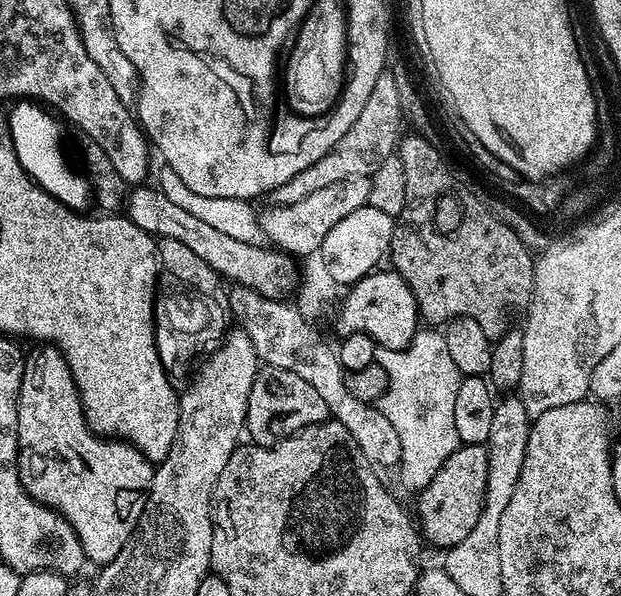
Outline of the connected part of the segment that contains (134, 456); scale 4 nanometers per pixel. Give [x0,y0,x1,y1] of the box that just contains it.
[16,345,154,565]

